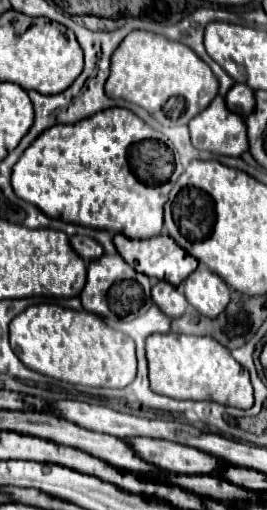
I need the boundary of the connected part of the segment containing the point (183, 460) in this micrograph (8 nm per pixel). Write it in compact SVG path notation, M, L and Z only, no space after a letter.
M124 438L124 442L134 450L136 456L150 462L164 472L174 474L216 474L218 468L224 466L222 460L200 452L190 446L182 446L168 440L154 440L154 438Z

